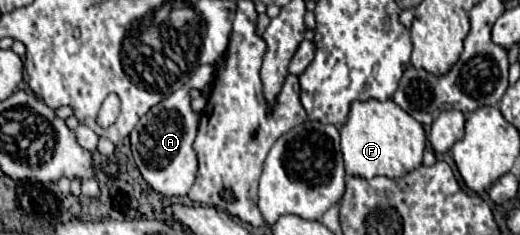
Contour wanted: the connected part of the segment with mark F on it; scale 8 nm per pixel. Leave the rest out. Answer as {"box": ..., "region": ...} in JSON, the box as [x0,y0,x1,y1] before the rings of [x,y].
{"box":[340,99,426,179],"region":[[[370,99],[370,101],[352,103],[348,121],[340,129],[340,135],[342,135],[342,153],[344,153],[344,165],[346,165],[348,175],[356,175],[356,177],[364,177],[364,179],[372,179],[378,175],[398,179],[422,165],[422,153],[426,147],[424,127],[412,115],[402,111],[394,101],[380,103],[376,99]]]}

